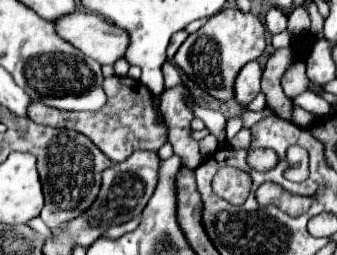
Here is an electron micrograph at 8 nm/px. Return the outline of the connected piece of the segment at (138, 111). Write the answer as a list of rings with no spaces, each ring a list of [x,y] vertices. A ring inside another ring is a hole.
[[[117,75],[107,77],[103,81],[103,89],[107,93],[107,105],[97,113],[59,111],[41,105],[41,101],[31,101],[29,119],[39,125],[75,129],[79,133],[85,133],[111,161],[125,161],[137,149],[155,151],[155,111],[153,111],[153,97],[149,89],[131,77],[117,77]]]

